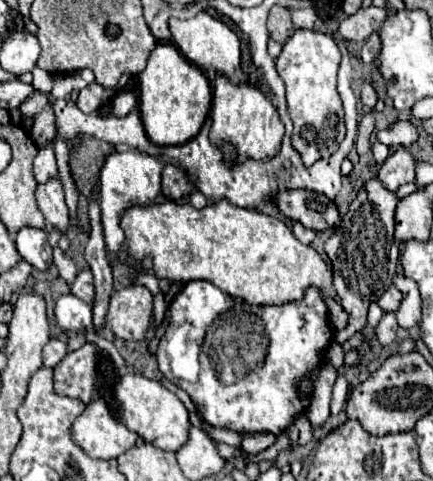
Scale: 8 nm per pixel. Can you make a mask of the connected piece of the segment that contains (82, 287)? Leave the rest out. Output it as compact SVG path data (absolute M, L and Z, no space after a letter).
M88 268L78 272L78 276L72 284L72 294L82 298L86 304L94 302L94 278L92 278L92 272Z

